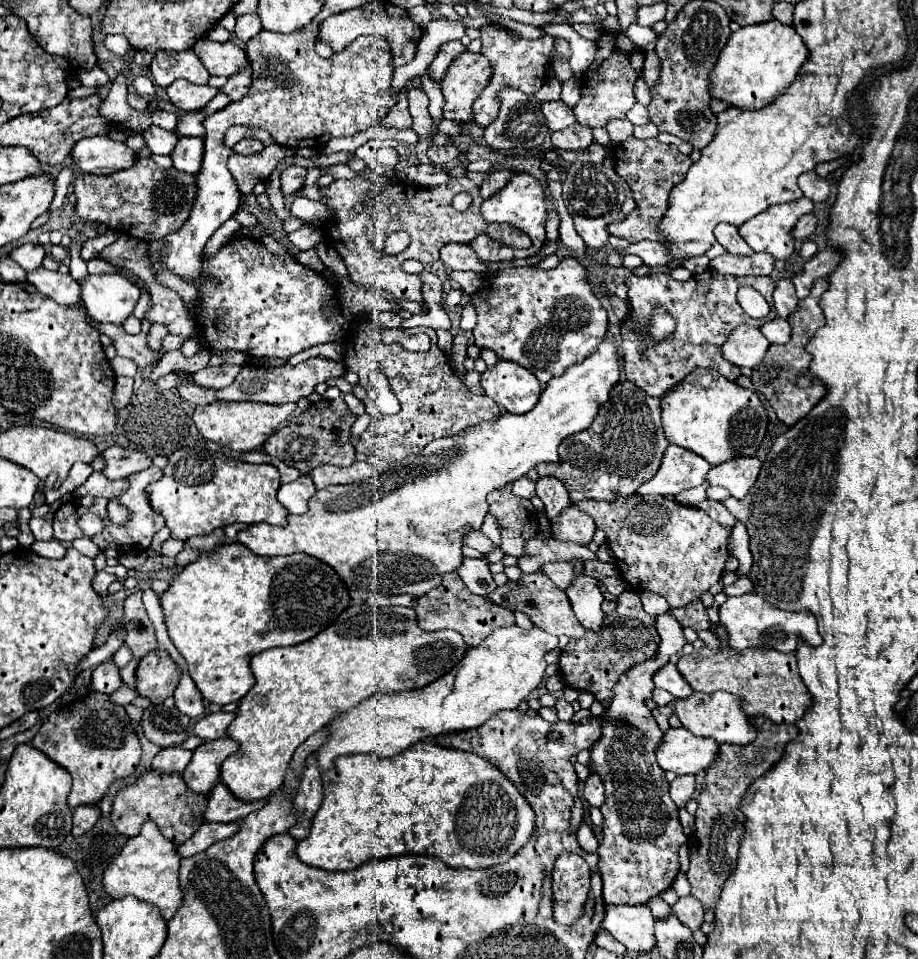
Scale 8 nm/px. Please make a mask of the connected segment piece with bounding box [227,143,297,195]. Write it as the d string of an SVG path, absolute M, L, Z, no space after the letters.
M275 143L275 145L265 147L263 153L255 153L255 155L245 157L245 155L235 153L231 155L231 161L227 167L233 173L233 177L237 179L241 193L247 195L253 191L257 183L265 183L285 157L293 157L293 155L297 155L297 149Z

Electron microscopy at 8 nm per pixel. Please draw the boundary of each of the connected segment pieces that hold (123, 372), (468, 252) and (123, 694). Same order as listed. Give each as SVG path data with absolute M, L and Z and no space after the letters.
M119 355L111 359L111 367L116 376L134 377L137 372L137 366L131 359Z
M451 243L441 249L441 261L453 271L485 271L485 263L479 263L475 251L469 245Z
M121 683L121 687L119 689L115 689L109 697L111 697L111 701L115 701L117 705L129 705L129 703L133 703L133 699L137 697L139 693L137 693L137 689L135 687L129 687L127 683Z

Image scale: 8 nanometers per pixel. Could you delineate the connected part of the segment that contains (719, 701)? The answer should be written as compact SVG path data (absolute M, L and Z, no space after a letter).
M693 693L685 699L675 699L675 715L679 717L681 725L689 729L697 737L711 737L719 745L721 743L735 743L735 745L747 745L755 739L755 729L749 723L749 717L741 711L739 699L731 697L729 693Z

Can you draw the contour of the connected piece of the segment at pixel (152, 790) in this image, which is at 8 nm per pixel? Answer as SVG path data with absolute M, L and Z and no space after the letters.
M151 771L151 785L141 775L133 785L123 787L117 791L113 809L111 809L111 823L117 829L117 833L125 837L133 837L139 833L143 821L151 819L161 829L161 835L175 845L185 843L203 823L203 809L207 807L207 795L199 795L187 789L187 785L181 781L179 773L163 775L157 771Z

